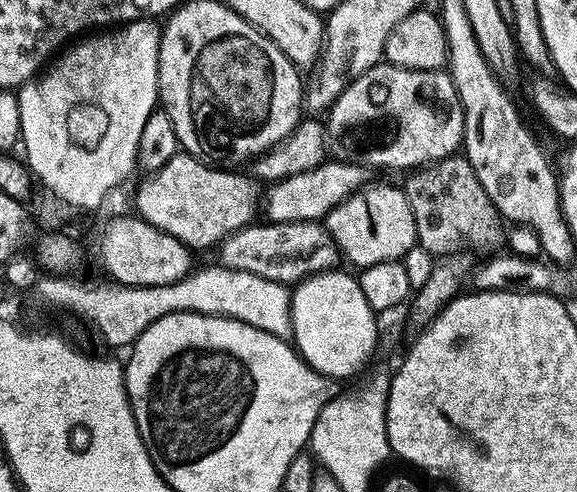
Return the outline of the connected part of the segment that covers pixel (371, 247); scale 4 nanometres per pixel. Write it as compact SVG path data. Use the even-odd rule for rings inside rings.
M375 183L355 191L341 205L332 209L326 217L325 226L339 247L339 254L362 269L381 261L402 260L409 249L416 246L413 209L402 186L390 187L387 183Z

